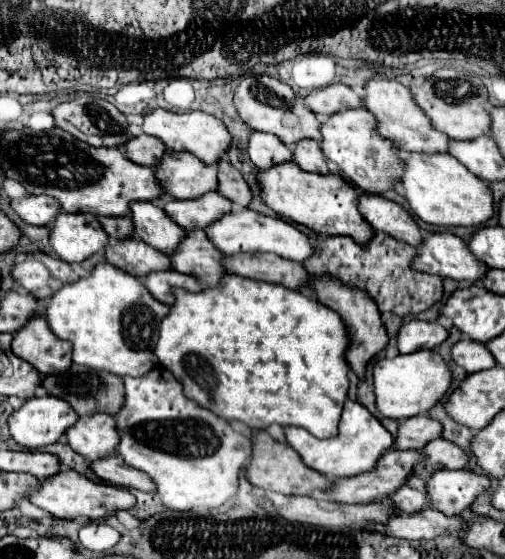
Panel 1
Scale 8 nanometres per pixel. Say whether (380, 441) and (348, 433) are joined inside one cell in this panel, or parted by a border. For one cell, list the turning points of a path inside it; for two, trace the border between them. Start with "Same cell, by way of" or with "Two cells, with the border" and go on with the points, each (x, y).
Same cell, by way of (356, 441)

